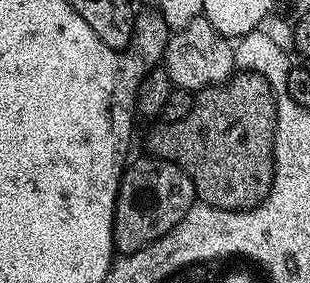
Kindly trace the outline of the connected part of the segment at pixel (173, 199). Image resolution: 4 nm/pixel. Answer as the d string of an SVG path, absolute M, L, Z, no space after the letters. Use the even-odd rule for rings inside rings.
M142 155L139 161L127 164L116 195L114 208L114 248L125 255L140 251L156 239L163 237L186 212L194 206L194 188L185 171L173 161L162 161L159 157Z

